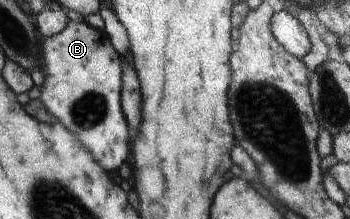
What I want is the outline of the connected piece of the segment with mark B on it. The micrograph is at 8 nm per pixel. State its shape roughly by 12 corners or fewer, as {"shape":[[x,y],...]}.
{"shape":[[84,20],[44,39],[44,108],[108,172],[128,158],[120,56]]}

